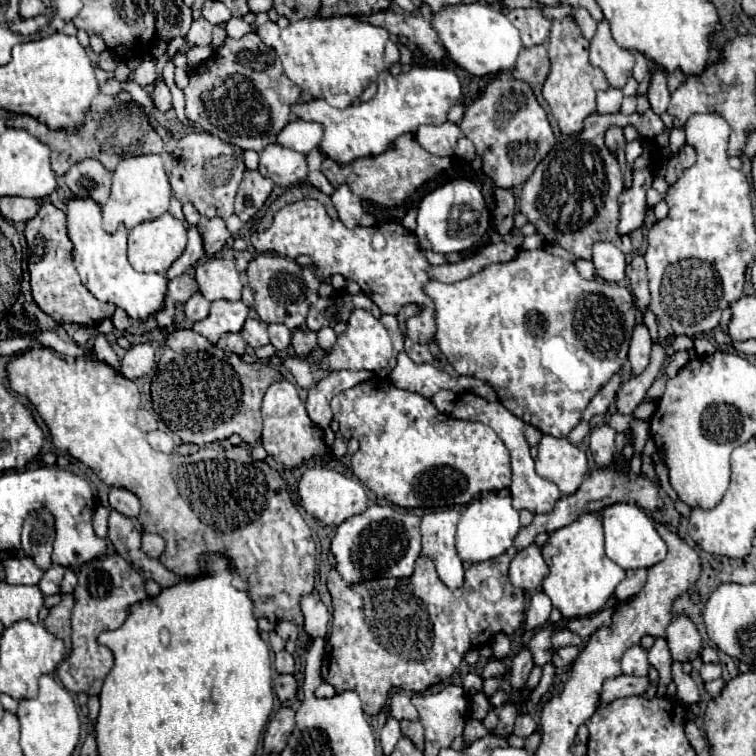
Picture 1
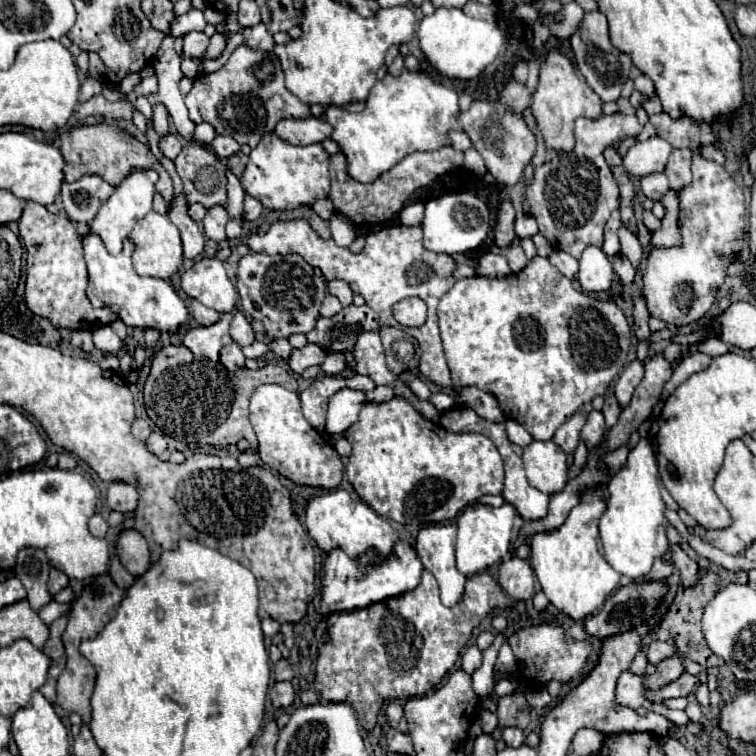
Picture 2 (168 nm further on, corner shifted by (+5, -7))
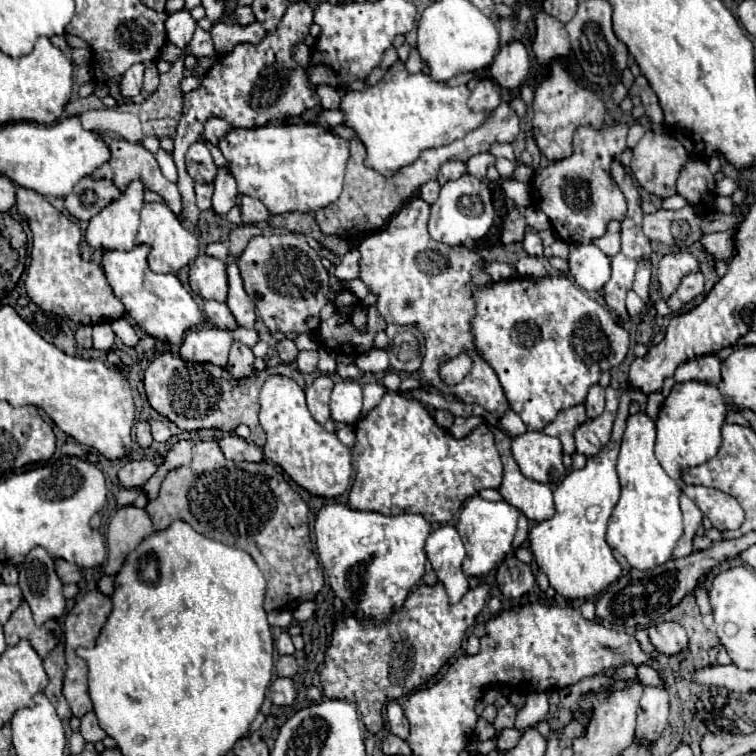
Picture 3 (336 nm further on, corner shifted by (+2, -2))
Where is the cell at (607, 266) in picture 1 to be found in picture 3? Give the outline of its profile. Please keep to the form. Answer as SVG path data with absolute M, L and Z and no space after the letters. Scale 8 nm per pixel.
M571 244L569 274L583 290L599 290L611 276L609 256L605 256L595 244Z

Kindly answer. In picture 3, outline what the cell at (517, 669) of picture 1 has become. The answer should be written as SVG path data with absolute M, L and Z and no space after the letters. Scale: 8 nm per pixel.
M511 704L499 708L499 710L497 710L497 718L495 718L495 722L493 722L495 730L513 728L513 724L515 724L515 716L517 716L517 710L515 710Z

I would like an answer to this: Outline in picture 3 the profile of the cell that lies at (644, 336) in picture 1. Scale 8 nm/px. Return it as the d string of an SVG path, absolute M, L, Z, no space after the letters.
M629 386L621 388L619 414L613 424L613 436L609 444L605 444L605 448L601 448L599 454L589 456L585 468L573 470L561 480L561 484L553 490L555 508L557 508L555 516L535 524L529 532L529 542L535 562L547 574L549 584L559 594L571 600L591 598L621 576L621 566L615 560L611 546L605 542L605 528L621 494L615 464L631 400L645 400L645 396L633 392Z

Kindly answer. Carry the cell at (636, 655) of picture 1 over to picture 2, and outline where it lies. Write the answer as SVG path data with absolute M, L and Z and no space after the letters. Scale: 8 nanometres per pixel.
M622 671L618 677L618 687L616 687L616 699L620 705L628 705L632 709L638 707L648 707L646 699L642 697L642 675L630 673L630 671Z

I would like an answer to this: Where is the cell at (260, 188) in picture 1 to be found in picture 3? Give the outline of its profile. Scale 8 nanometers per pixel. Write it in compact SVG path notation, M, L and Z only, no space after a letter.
M241 196L241 214L243 214L243 222L245 224L257 224L257 222L265 222L269 220L269 210L263 206L261 200L257 198L249 198L249 196Z

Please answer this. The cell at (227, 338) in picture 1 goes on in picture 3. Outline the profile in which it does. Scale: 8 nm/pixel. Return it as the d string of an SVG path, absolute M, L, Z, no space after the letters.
M233 342L231 346L231 352L229 352L229 362L227 362L227 370L233 378L241 380L241 378L247 378L253 374L253 352L249 346L241 344L241 342Z

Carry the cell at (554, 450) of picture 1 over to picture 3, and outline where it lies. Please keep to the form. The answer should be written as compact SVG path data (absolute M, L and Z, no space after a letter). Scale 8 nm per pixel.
M525 432L513 438L513 458L525 478L543 484L557 484L565 476L561 442L543 432Z

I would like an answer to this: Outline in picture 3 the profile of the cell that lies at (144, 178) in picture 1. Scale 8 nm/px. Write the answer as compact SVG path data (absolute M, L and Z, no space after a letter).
M131 182L127 192L123 192L113 204L109 204L105 210L101 210L97 216L89 220L87 232L85 232L85 242L93 248L101 250L133 250L135 248L135 236L139 228L139 212L143 208L143 184L141 182Z

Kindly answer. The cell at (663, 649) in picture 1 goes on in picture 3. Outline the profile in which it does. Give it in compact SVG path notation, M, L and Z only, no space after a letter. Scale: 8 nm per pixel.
M661 622L649 626L651 644L663 654L677 654L687 646L687 634L677 622Z

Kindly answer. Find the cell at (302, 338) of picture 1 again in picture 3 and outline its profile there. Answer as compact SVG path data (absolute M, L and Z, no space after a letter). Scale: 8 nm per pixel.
M305 350L305 352L299 352L297 366L303 374L311 374L311 372L317 370L317 360L319 360L317 350Z

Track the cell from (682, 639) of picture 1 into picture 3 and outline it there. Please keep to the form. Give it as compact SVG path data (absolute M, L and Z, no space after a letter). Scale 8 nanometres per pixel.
M645 686L643 698L637 708L635 736L639 740L645 740L647 746L651 748L665 730L667 716L669 716L669 688Z

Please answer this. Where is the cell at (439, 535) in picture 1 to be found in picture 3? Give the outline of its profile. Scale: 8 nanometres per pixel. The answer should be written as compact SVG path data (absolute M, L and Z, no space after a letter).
M441 526L431 532L425 544L427 558L449 594L449 602L455 604L469 590L469 578L463 574L461 564L465 558L465 546L453 526Z

